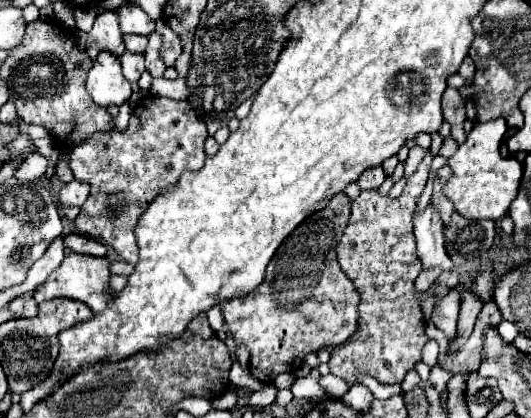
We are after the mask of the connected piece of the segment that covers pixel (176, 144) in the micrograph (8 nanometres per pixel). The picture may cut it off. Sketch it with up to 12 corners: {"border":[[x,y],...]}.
{"border":[[148,95],[74,147],[76,229],[136,265],[146,207],[200,171],[194,107]]}

